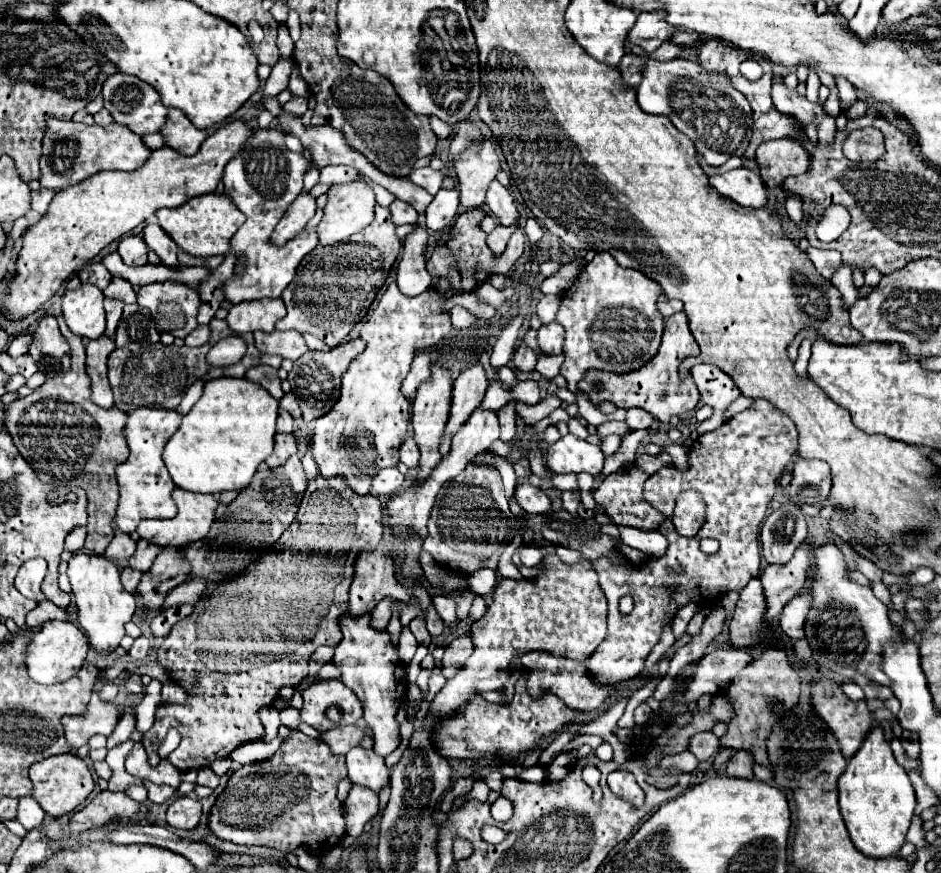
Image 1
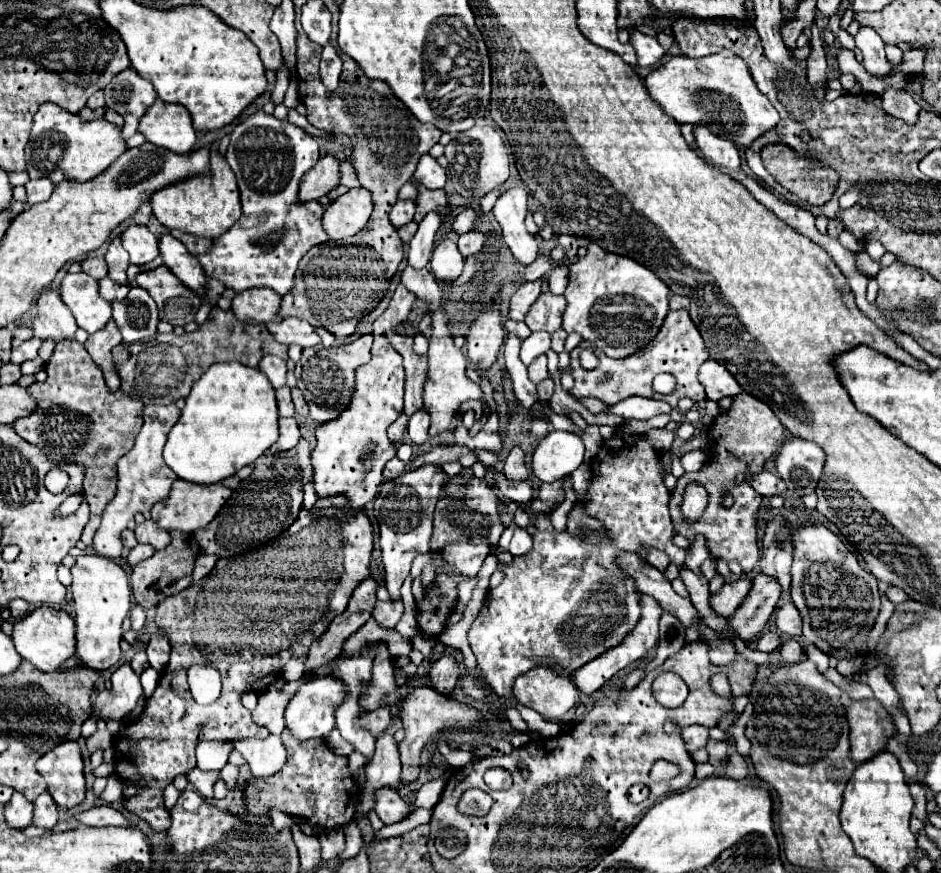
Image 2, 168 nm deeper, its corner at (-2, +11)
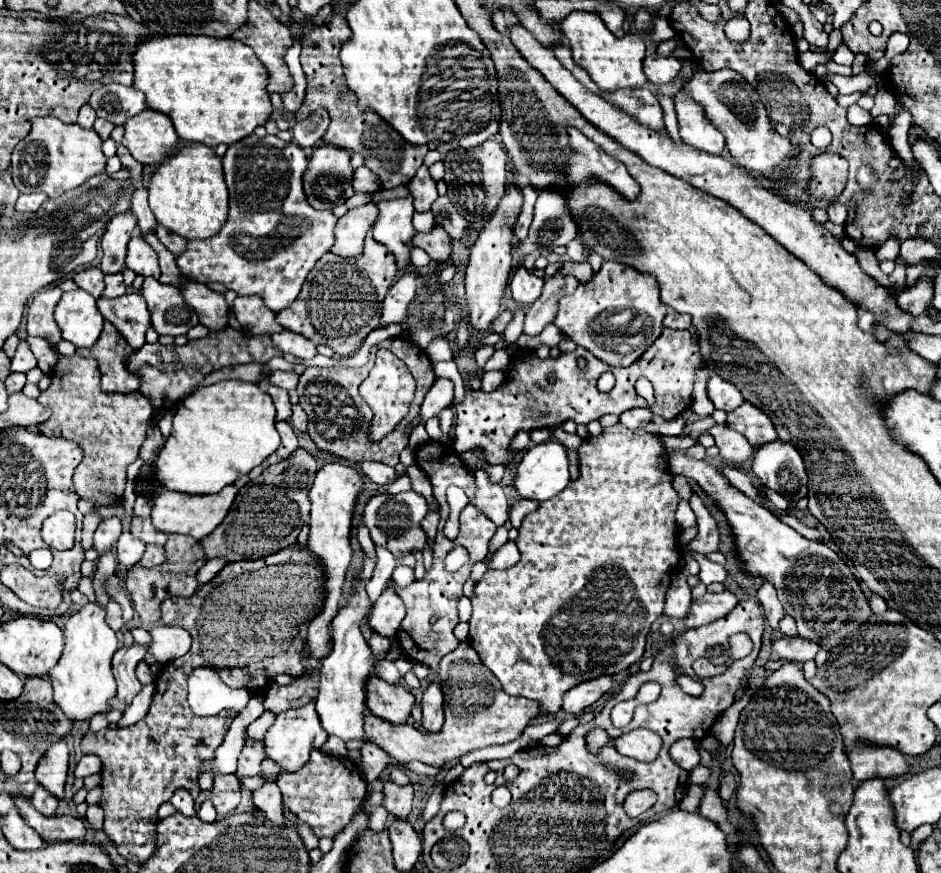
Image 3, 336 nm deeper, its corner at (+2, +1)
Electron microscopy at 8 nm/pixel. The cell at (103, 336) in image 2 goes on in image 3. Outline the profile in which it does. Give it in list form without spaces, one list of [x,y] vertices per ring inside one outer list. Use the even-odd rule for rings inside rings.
[[[105,322],[99,340],[91,348],[77,348],[79,356],[89,356],[99,362],[103,392],[135,392],[139,388],[139,378],[125,368],[125,358],[131,352],[133,348],[127,348],[127,342],[115,332],[111,322]]]

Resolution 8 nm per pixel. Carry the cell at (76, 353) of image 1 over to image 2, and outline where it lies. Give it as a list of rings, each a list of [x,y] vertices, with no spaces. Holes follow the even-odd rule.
[[[77,340],[59,342],[55,350],[59,352],[59,360],[61,360],[57,378],[53,380],[49,378],[49,382],[37,382],[35,386],[29,386],[29,392],[41,402],[41,408],[27,418],[19,418],[13,424],[13,428],[21,438],[25,438],[27,442],[35,444],[45,454],[49,454],[49,458],[77,460],[87,468],[83,488],[85,488],[85,500],[91,506],[91,518],[83,530],[81,540],[87,546],[91,546],[93,536],[101,522],[101,514],[117,492],[115,464],[123,454],[127,454],[133,448],[135,438],[143,426],[143,418],[141,418],[143,404],[123,394],[123,390],[111,392],[103,380],[103,372],[91,360],[83,344],[79,344]],[[59,384],[65,387],[63,387],[61,403],[55,406],[53,386]],[[61,410],[69,412],[61,412]]]

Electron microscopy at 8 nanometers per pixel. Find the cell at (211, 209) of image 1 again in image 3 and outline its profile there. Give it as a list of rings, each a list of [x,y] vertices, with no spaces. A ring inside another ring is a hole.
[[[191,144],[177,150],[161,164],[149,184],[149,206],[157,222],[185,240],[207,240],[219,234],[227,222],[229,194],[223,180],[221,158],[205,144]]]

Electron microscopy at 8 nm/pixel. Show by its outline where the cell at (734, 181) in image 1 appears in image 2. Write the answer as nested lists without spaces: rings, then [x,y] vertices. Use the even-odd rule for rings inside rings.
[[[703,124],[693,126],[693,134],[695,134],[695,140],[697,140],[697,146],[701,148],[701,152],[707,160],[711,160],[713,164],[721,164],[725,168],[731,168],[731,170],[741,168],[739,150],[731,140],[723,140],[721,136],[713,134]]]

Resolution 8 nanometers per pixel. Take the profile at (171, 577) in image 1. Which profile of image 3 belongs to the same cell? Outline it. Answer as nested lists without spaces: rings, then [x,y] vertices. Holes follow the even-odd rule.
[[[169,534],[169,540],[165,544],[165,556],[167,556],[167,560],[163,564],[159,564],[159,566],[153,566],[153,568],[133,566],[127,572],[127,578],[125,578],[125,588],[127,588],[127,592],[131,596],[133,608],[141,616],[141,620],[147,622],[147,624],[153,624],[153,622],[157,622],[161,618],[159,606],[161,606],[161,602],[165,598],[191,596],[199,588],[199,582],[197,582],[195,574],[203,564],[201,558],[205,558],[205,556],[203,556],[201,544],[197,540],[191,540],[191,536]]]

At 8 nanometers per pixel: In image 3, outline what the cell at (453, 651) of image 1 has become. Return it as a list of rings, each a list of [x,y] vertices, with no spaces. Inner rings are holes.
[[[437,682],[427,684],[423,698],[421,698],[421,710],[423,710],[423,728],[427,732],[439,732],[443,726],[443,692]]]

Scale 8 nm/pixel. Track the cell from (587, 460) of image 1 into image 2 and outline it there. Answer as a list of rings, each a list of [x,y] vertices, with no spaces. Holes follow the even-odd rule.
[[[553,430],[537,442],[531,470],[541,482],[555,482],[577,470],[583,462],[583,454],[585,446],[579,436]]]

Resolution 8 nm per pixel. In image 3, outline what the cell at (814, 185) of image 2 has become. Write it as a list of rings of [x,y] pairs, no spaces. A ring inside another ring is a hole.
[[[823,152],[811,158],[811,174],[813,178],[807,188],[809,196],[835,202],[847,182],[847,160],[843,156]]]

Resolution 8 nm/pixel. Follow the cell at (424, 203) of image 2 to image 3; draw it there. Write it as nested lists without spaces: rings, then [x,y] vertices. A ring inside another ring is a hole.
[[[435,222],[429,232],[417,232],[411,244],[423,248],[435,262],[445,262],[451,254],[451,238],[439,222]]]

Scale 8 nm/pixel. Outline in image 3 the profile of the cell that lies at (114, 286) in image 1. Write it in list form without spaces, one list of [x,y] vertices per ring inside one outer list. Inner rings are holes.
[[[127,210],[111,220],[111,224],[107,226],[107,232],[103,234],[103,240],[101,240],[103,274],[117,274],[123,270],[125,256],[127,256],[127,242],[131,238],[135,226],[137,226],[137,218],[131,210]]]

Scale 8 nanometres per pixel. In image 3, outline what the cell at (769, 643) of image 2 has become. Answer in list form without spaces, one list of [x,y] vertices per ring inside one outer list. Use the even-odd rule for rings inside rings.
[[[777,638],[771,642],[771,650],[777,658],[787,660],[787,662],[809,662],[815,660],[817,652],[819,652],[819,644],[817,642],[807,642],[803,638]]]

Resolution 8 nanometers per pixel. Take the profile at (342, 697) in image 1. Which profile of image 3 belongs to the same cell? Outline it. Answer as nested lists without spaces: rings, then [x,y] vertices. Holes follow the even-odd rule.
[[[311,700],[309,704],[301,706],[301,708],[293,708],[287,712],[277,714],[275,724],[267,730],[263,744],[265,744],[265,752],[269,758],[277,760],[279,768],[285,772],[293,772],[297,768],[301,768],[307,760],[309,760],[309,752],[313,748],[321,748],[327,740],[327,732],[321,726],[319,714],[315,712],[315,702]]]

